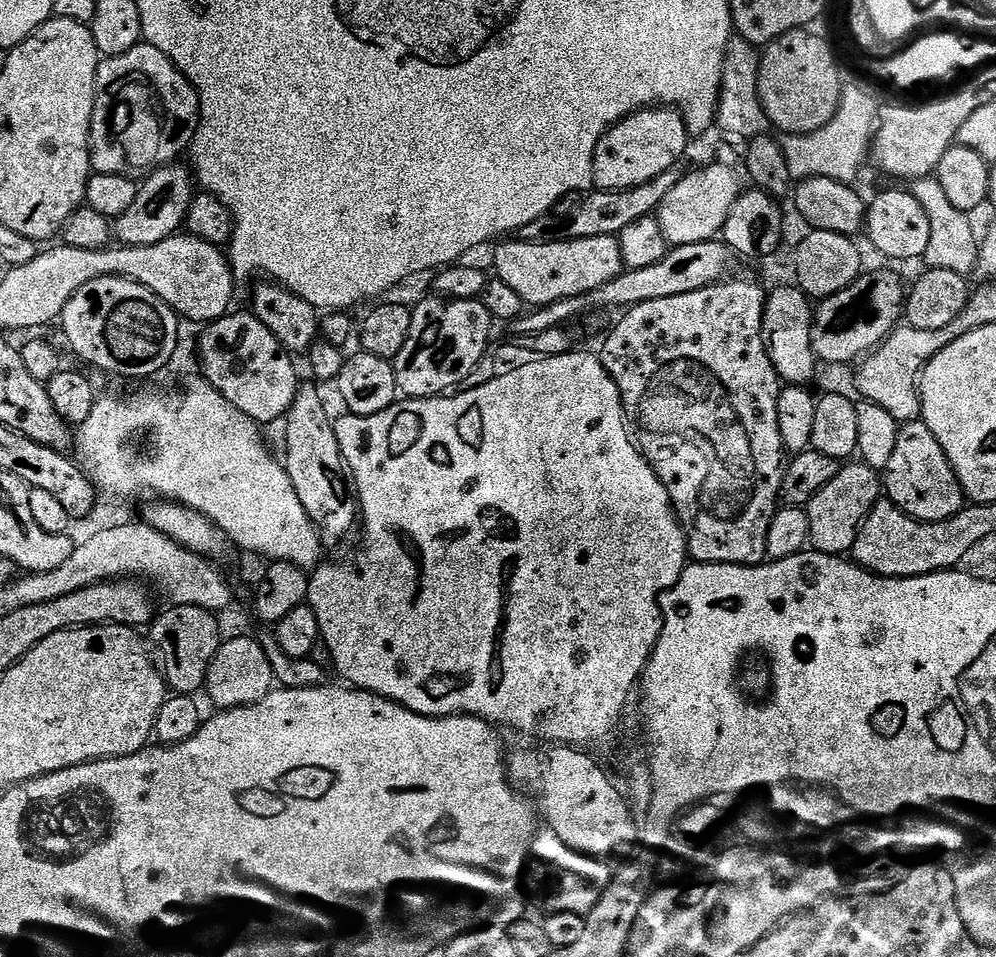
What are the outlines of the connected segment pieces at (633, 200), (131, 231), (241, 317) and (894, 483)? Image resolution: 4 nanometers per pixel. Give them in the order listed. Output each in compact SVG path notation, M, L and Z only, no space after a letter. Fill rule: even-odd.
M675 171L664 172L658 178L646 182L642 186L632 188L628 192L589 191L579 198L569 199L556 205L554 211L535 220L520 229L519 239L529 242L547 242L549 240L577 240L578 238L598 238L599 236L619 237L626 226L638 222L638 218L653 215L659 209L660 203L675 187L678 176ZM589 195L589 196L588 196ZM581 199L581 200L580 200Z
M180 166L157 168L145 179L148 180L145 184L137 187L134 206L114 221L114 236L121 245L154 246L168 236L177 235L185 227L194 195L194 176L187 167L176 167Z
M247 311L236 312L224 316L221 320L214 320L203 329L200 336L200 368L203 379L220 391L222 398L226 398L242 414L246 414L251 420L256 421L261 426L267 426L277 420L283 421L288 415L292 403L296 398L296 392L300 389L301 381L296 380L296 368L292 365L293 357L288 349L283 348L274 338L266 326L262 326L260 319Z
M913 422L901 427L900 437L894 446L888 468L882 472L882 488L887 499L908 516L924 523L938 522L958 514L965 507L966 497L956 481L954 470L938 442L923 422Z

